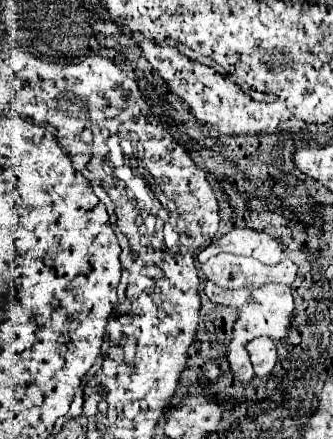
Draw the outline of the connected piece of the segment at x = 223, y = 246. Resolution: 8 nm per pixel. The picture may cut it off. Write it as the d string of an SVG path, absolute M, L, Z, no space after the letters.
M233 228L219 240L211 242L207 248L203 248L197 256L199 262L207 262L213 254L219 252L231 252L241 256L253 256L259 262L279 262L283 258L283 248L277 240L273 240L269 234L251 230L251 228Z

